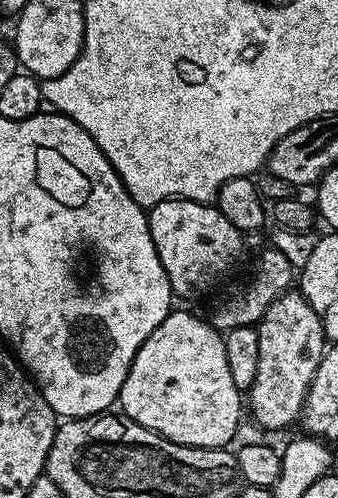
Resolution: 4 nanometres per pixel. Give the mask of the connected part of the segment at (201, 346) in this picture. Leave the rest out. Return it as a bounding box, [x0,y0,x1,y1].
[121,311,244,449]

